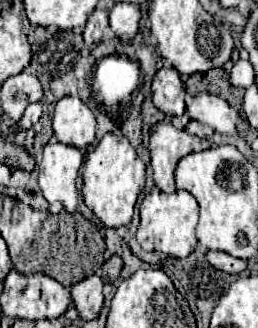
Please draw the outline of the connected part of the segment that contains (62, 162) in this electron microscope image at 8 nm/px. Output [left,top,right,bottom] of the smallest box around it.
[39,140,83,212]

